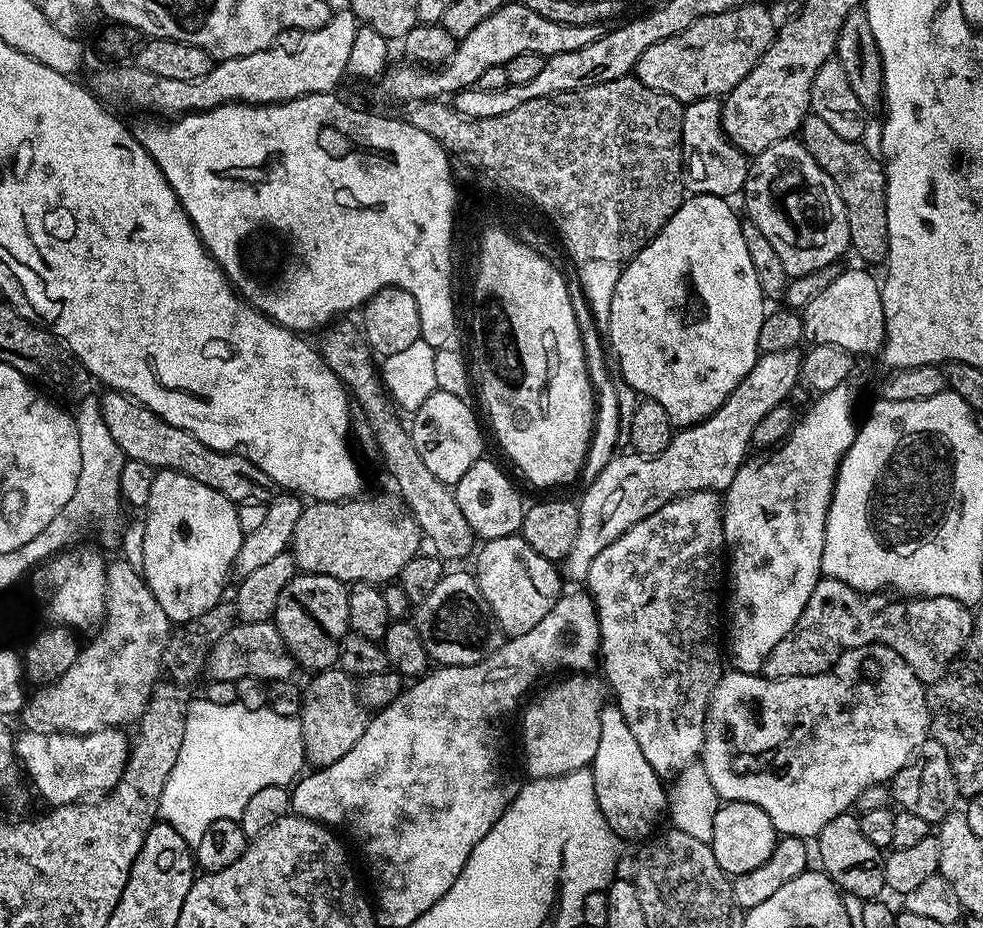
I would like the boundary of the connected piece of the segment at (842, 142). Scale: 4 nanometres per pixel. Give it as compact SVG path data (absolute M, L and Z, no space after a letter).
M810 114L804 120L800 141L810 151L819 166L829 174L847 210L850 226L850 248L857 252L863 263L876 264L887 261L889 246L889 223L886 217L885 174L883 163L862 145L861 141L842 138L822 118Z

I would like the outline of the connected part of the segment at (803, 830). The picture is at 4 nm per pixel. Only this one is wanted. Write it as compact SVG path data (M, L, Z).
M871 644L850 650L842 654L842 658L829 672L817 676L771 680L769 676L754 672L725 671L712 695L712 707L708 710L708 721L704 724L704 779L707 784L714 786L721 801L754 802L754 806L762 806L762 810L770 814L770 822L774 822L780 836L814 838L820 833L822 826L830 822L830 818L838 818L838 814L849 811L855 805L858 794L866 790L866 786L888 784L892 777L898 774L898 770L906 766L906 762L915 754L919 744L929 739L930 696L924 692L927 692L926 685L916 677L914 670L893 648L888 648L885 644Z

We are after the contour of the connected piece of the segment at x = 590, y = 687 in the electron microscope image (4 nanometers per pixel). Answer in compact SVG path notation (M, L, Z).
M565 675L565 680L546 689L537 700L527 701L528 709L520 724L520 748L524 751L524 768L531 779L565 776L577 772L579 768L588 768L594 754L598 754L598 738L602 735L606 705L606 684L599 675L592 675Z

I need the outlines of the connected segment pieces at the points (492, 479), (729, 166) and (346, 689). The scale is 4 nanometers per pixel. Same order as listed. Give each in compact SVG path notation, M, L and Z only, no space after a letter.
M488 459L476 460L454 486L458 507L462 509L466 522L470 522L470 530L481 541L517 535L524 527L526 511L526 503L520 497L519 490L512 485L511 478Z
M715 96L684 105L682 114L682 150L684 151L684 186L698 196L723 196L743 193L748 177L749 157L739 152L722 130L721 101Z
M343 667L328 668L311 677L312 689L307 689L302 713L304 726L304 758L313 769L325 768L338 758L354 750L362 734L366 734L370 719L370 708L365 703L357 677L344 671Z

